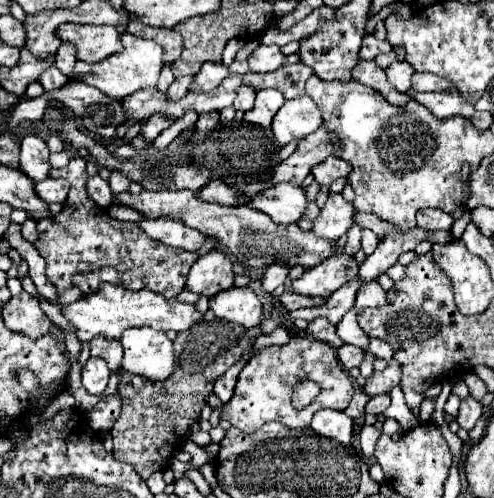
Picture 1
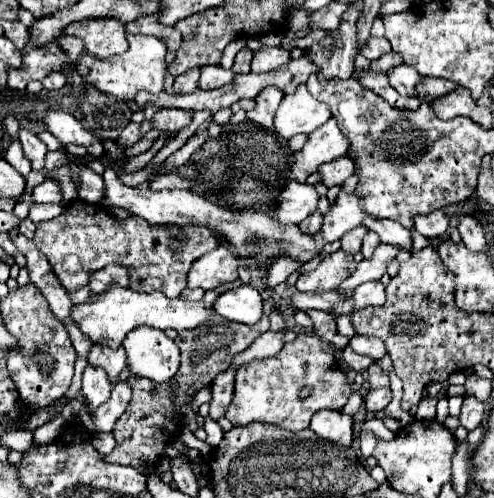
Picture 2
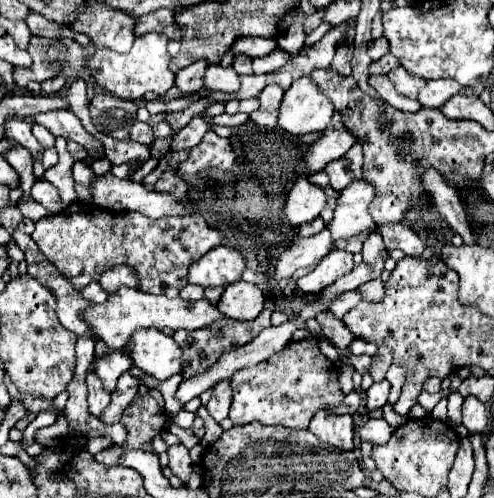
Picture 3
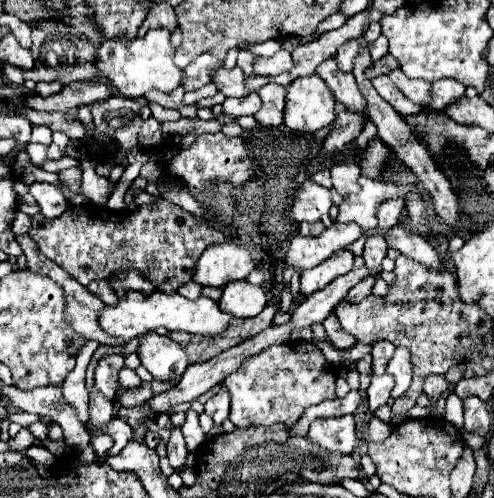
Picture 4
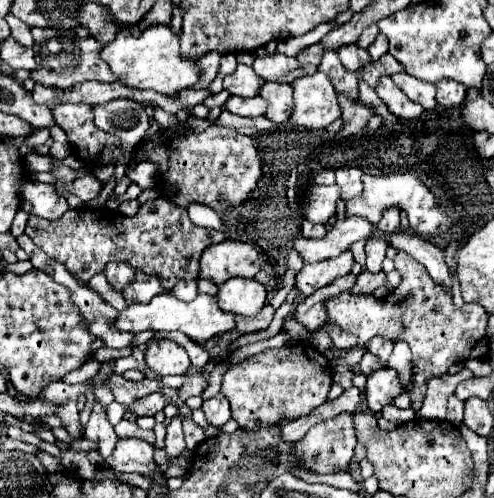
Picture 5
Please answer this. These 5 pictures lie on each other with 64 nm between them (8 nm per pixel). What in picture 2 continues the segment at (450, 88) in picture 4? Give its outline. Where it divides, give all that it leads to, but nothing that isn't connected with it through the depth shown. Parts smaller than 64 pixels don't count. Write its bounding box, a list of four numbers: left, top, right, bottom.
[416,78,456,100]

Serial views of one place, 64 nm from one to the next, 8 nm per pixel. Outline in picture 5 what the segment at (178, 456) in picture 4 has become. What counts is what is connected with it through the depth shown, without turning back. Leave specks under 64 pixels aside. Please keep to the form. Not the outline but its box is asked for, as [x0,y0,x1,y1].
[166,416,186,458]

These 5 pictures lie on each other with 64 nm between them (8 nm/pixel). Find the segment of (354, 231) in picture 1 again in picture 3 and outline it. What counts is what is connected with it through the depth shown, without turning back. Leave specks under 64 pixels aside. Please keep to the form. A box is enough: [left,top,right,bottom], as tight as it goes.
[338,232,368,254]

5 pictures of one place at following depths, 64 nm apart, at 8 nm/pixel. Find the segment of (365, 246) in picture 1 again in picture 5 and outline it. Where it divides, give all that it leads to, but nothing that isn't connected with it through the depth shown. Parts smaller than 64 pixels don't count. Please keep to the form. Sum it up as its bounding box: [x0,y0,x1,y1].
[366,238,388,272]

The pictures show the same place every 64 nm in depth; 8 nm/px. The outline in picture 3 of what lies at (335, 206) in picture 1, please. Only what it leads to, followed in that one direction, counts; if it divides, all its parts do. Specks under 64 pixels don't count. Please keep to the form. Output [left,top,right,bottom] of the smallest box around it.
[328,180,376,238]

